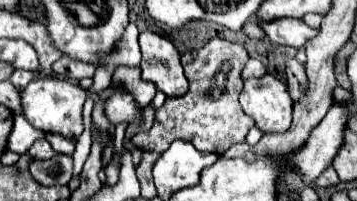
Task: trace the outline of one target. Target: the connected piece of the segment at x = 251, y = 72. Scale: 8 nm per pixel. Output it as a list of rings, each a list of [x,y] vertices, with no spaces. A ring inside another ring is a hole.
[[[249,59],[247,65],[245,65],[245,69],[243,69],[243,79],[249,79],[249,77],[261,77],[261,75],[265,75],[265,73],[267,73],[265,65],[261,65],[257,59]]]

